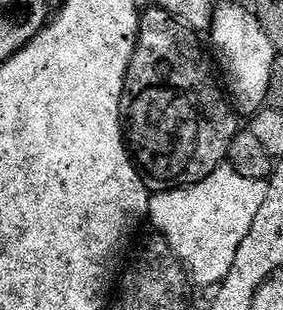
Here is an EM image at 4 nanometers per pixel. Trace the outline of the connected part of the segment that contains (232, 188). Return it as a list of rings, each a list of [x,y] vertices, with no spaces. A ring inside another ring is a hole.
[[[229,165],[218,167],[208,179],[178,191],[161,191],[152,194],[149,223],[167,240],[176,258],[186,267],[190,282],[214,288],[233,269],[241,241],[253,229],[253,217],[265,201],[267,183],[261,179],[241,177]]]

